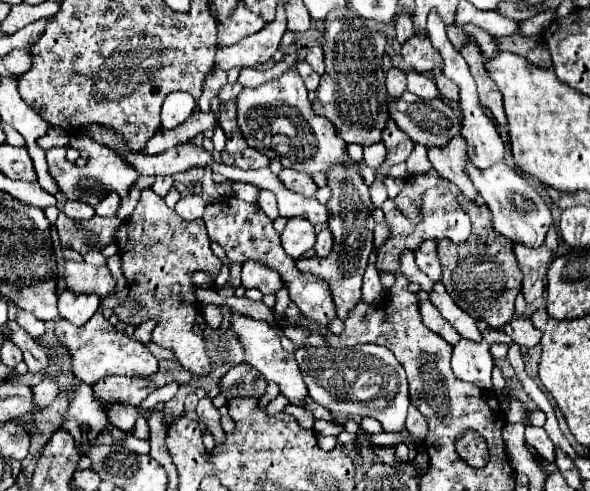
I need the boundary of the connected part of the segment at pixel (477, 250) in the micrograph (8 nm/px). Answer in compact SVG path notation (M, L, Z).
M480 206L480 212L468 212L472 218L472 234L470 240L464 244L452 244L452 242L440 242L438 244L438 256L442 262L442 284L446 286L446 292L454 300L470 300L466 306L460 306L466 310L474 320L484 320L492 328L500 328L514 316L514 298L520 292L522 284L522 272L518 270L518 262L514 256L514 242L506 238L498 238L492 226L490 210L488 206Z

